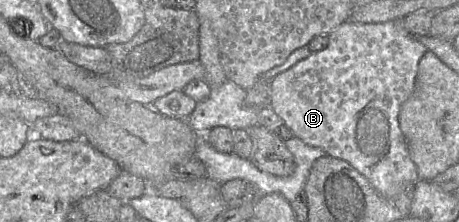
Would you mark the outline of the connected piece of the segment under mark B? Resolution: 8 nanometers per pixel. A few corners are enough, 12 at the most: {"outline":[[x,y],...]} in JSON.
{"outline":[[343,22],[269,107],[385,198],[419,180],[399,127],[426,47]]}

